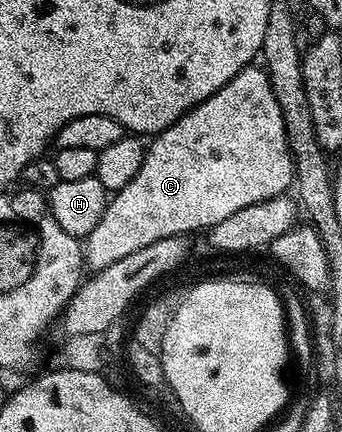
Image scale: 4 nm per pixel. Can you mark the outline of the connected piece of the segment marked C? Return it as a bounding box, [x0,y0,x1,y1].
[83,64,293,272]

